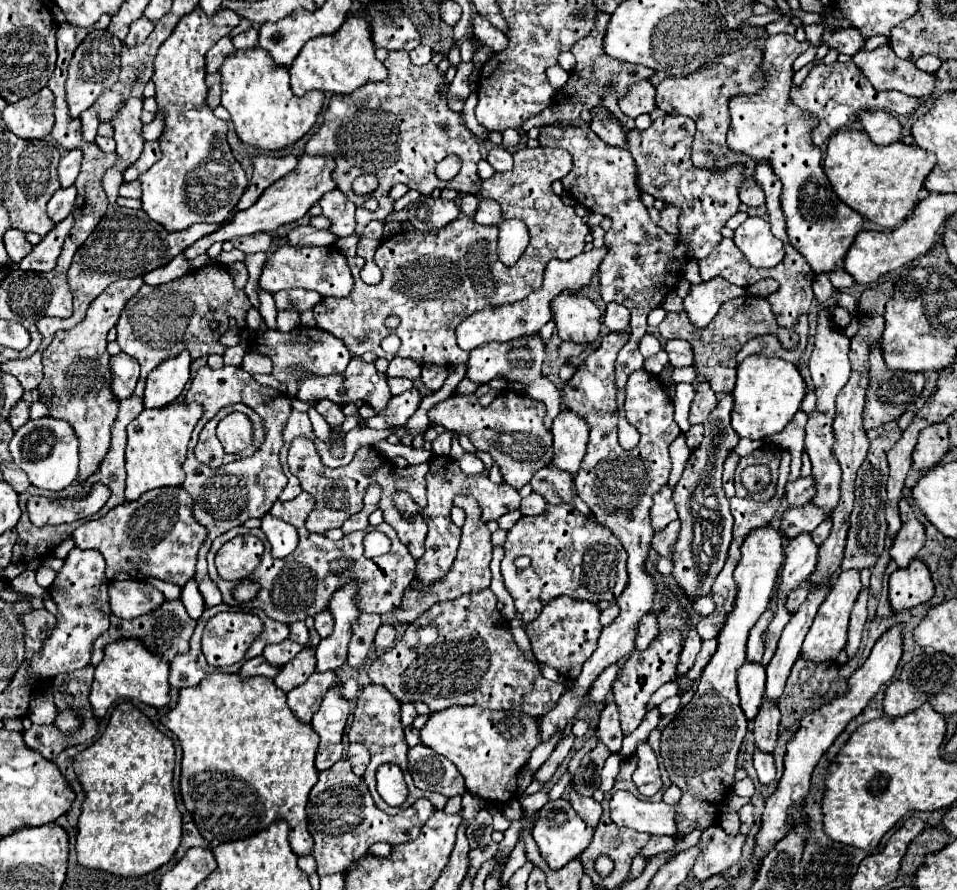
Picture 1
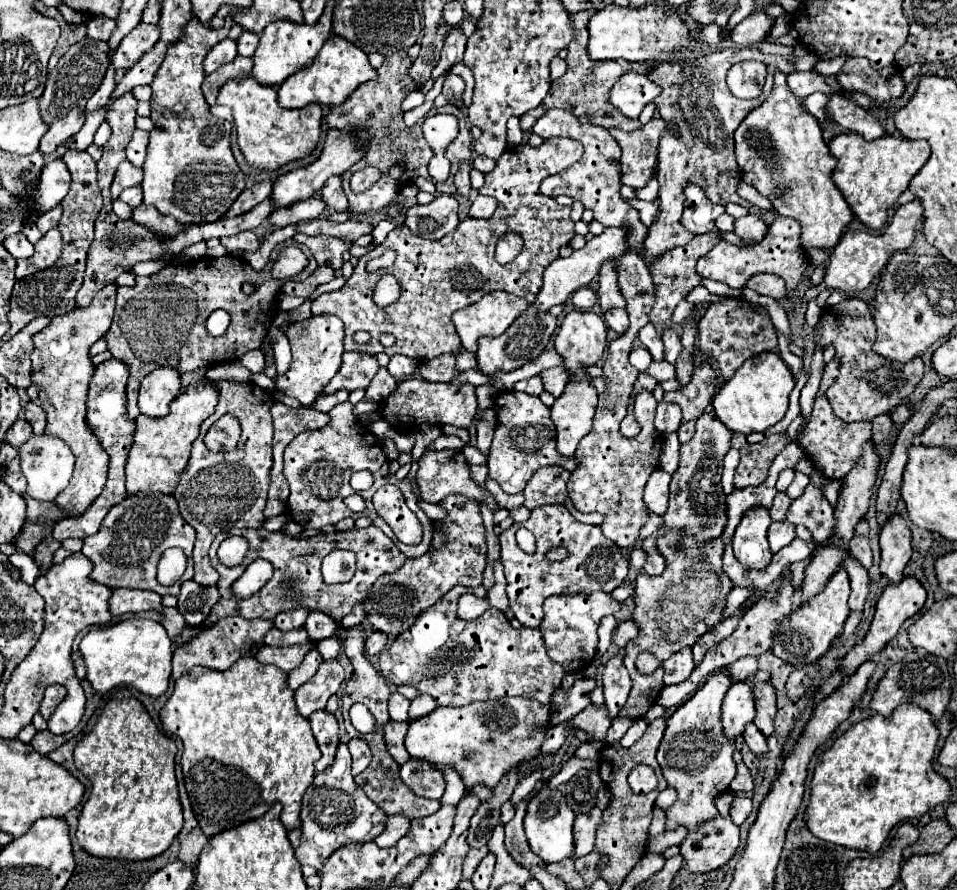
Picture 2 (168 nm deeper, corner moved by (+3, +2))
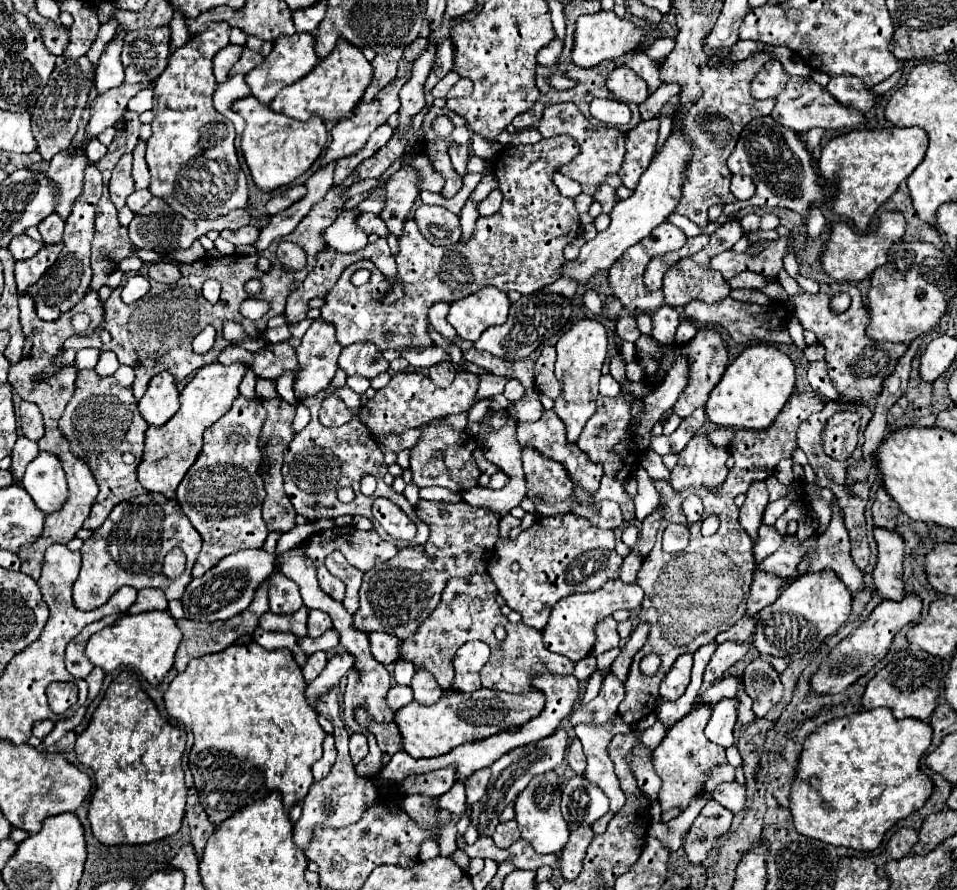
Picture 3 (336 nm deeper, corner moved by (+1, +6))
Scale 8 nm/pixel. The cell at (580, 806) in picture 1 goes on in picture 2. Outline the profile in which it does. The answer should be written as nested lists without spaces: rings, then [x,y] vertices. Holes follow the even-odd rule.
[[[593,807],[593,811],[589,815],[579,815],[575,819],[575,827],[573,827],[575,853],[573,853],[573,859],[583,857],[595,849],[595,831],[597,831],[599,821],[601,821],[599,807]]]

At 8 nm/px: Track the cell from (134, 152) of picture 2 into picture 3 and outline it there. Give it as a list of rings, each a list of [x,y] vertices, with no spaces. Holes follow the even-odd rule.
[[[139,139],[137,147],[133,149],[133,179],[135,189],[143,189],[149,185],[149,169],[145,163],[145,141]]]

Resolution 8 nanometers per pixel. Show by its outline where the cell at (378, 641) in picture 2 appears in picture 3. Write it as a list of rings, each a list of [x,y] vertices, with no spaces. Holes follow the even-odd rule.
[[[369,633],[369,641],[371,641],[371,653],[379,663],[387,665],[399,659],[401,641],[397,641],[397,637],[389,633]]]

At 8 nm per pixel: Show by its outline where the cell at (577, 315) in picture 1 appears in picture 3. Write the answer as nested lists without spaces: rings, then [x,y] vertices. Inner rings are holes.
[[[579,319],[577,323],[567,329],[561,339],[557,341],[557,361],[555,361],[555,377],[561,383],[561,397],[555,399],[553,411],[557,417],[565,423],[567,429],[567,441],[577,443],[585,423],[589,417],[595,413],[595,399],[599,395],[599,377],[601,377],[601,367],[607,355],[607,331],[597,319]]]

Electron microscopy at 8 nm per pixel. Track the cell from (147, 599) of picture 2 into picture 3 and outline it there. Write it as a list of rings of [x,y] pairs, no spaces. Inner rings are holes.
[[[141,589],[137,593],[137,601],[129,607],[129,613],[145,613],[145,611],[165,611],[167,599],[161,589]]]

